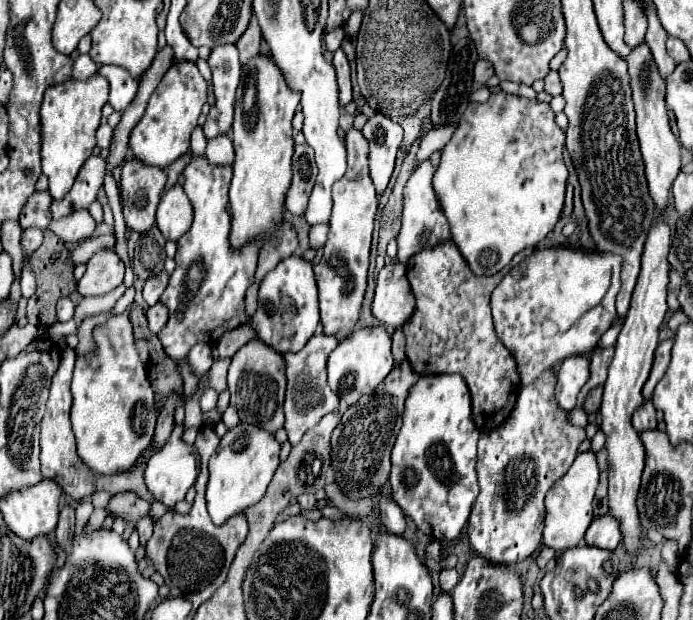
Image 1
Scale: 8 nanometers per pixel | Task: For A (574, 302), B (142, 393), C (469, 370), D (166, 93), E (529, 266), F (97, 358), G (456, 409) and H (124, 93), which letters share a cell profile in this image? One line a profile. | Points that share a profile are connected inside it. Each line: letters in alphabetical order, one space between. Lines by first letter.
A E
B F
C
D
G
H

